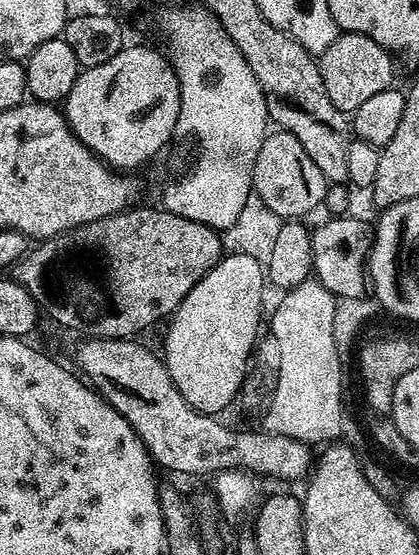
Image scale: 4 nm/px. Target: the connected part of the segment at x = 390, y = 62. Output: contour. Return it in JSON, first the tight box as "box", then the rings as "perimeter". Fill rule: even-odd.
{"box":[317,32,396,115],"perimeter":[[[340,32],[325,52],[318,54],[317,60],[329,102],[346,115],[354,115],[361,103],[366,103],[373,95],[381,95],[381,91],[396,84],[396,58],[385,47],[373,43],[373,39],[360,33]]]}

